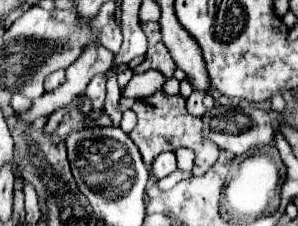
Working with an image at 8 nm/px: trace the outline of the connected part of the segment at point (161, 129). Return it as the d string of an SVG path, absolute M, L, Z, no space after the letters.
M155 92L149 98L137 100L133 106L133 112L137 114L137 124L129 132L129 138L137 144L141 158L147 166L151 166L155 154L163 150L177 150L177 148L189 148L195 152L195 164L193 164L193 176L205 174L217 160L219 148L213 142L203 142L199 130L201 122L193 114L187 112L185 98L183 96L165 96L163 92Z

